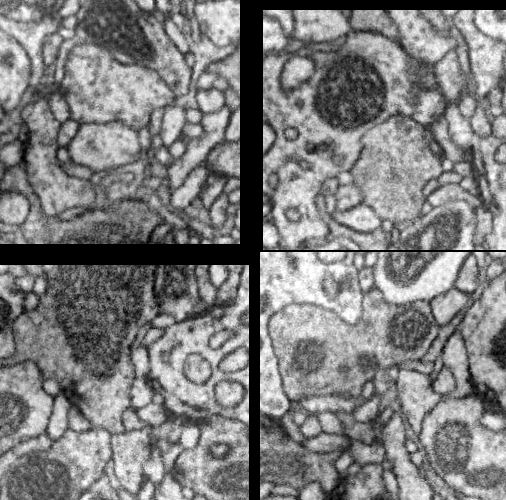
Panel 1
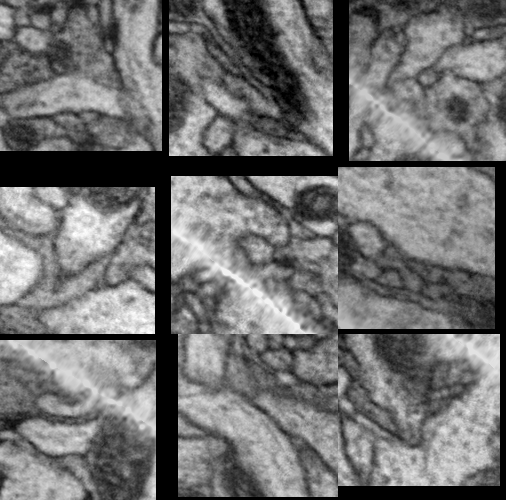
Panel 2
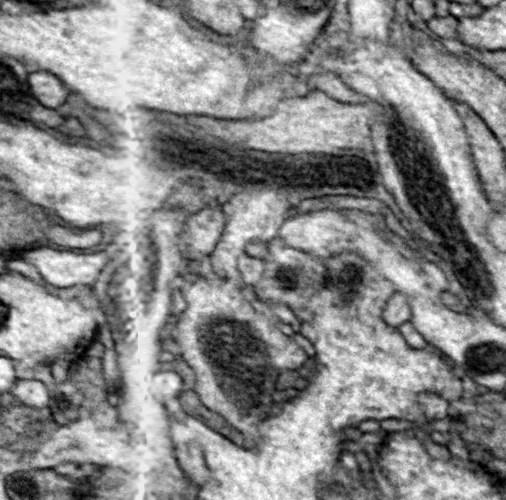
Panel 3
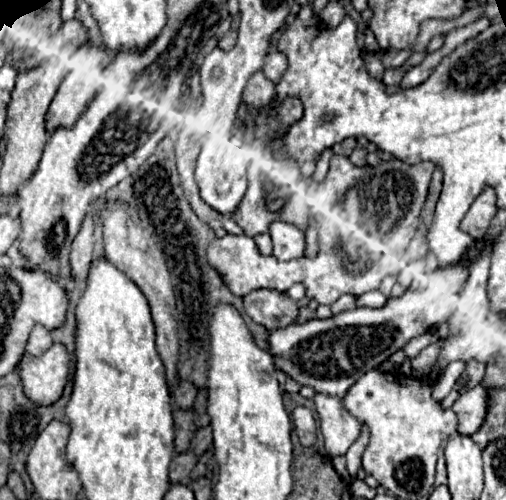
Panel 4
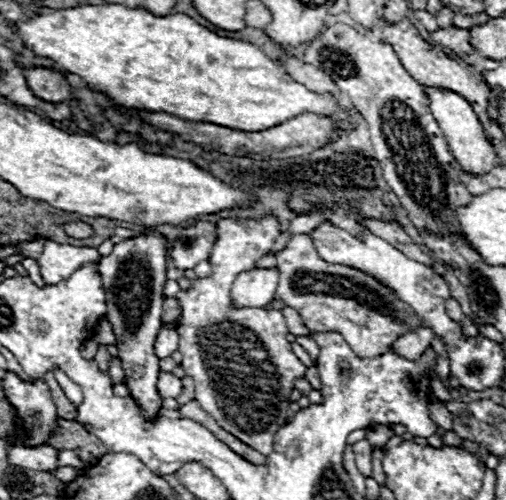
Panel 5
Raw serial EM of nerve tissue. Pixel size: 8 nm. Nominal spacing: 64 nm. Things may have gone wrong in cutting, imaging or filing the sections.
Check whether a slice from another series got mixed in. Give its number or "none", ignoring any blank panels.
1

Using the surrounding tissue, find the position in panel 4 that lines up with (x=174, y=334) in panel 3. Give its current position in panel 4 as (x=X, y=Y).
(x=372, y=293)

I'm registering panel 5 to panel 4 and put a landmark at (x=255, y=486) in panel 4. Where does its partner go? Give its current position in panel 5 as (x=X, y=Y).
(x=38, y=162)

